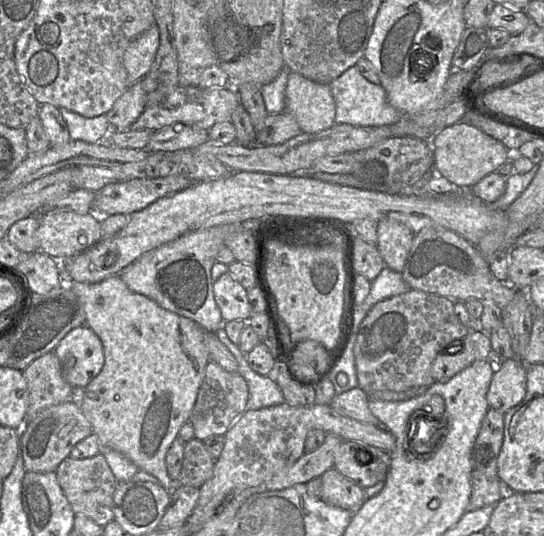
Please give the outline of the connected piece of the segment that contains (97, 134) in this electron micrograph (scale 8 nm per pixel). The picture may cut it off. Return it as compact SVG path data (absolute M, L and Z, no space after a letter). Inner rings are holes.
M64 108L60 109L60 111L72 140L97 143L101 142L111 131L106 114L87 118Z

